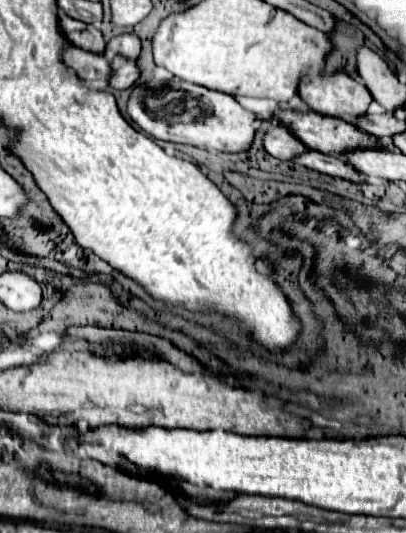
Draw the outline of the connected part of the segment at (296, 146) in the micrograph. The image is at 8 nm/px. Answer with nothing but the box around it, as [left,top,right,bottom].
[262,126,304,160]

